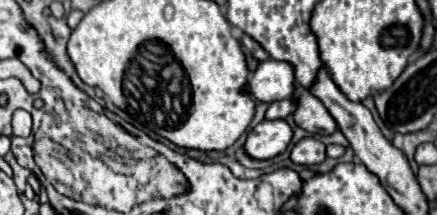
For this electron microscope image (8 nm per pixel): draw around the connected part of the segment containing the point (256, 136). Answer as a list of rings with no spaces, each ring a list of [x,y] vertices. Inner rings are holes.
[[[262,120],[248,132],[244,150],[250,158],[268,160],[282,154],[292,138],[292,128],[284,120]]]

